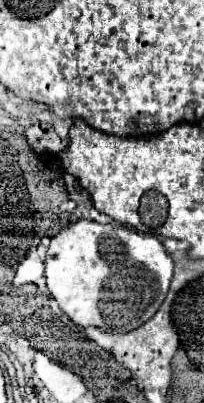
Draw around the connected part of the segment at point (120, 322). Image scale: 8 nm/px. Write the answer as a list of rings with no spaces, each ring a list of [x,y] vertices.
[[[84,218],[62,228],[52,238],[44,264],[46,264],[48,292],[60,304],[60,308],[76,324],[98,326],[112,334],[126,334],[142,326],[146,320],[150,320],[164,302],[174,274],[174,260],[170,258],[164,244],[156,236],[126,228],[122,224],[114,222],[100,224]]]

